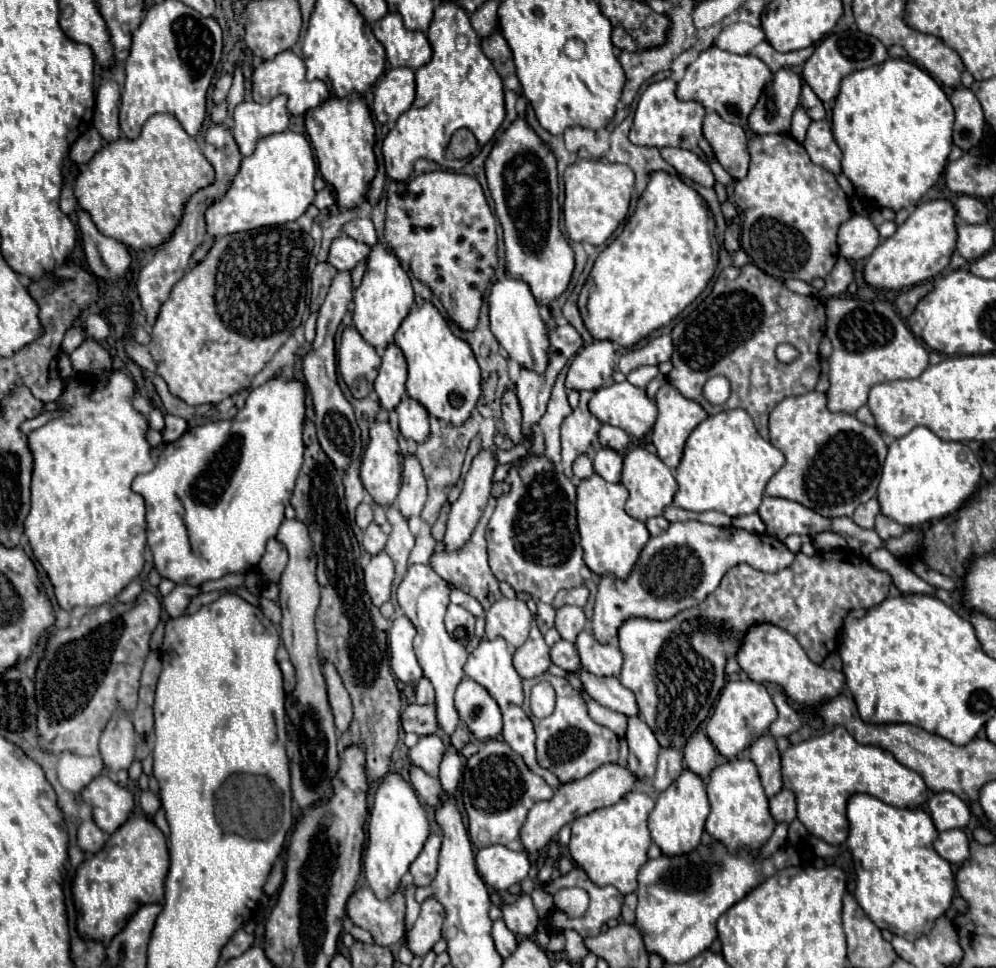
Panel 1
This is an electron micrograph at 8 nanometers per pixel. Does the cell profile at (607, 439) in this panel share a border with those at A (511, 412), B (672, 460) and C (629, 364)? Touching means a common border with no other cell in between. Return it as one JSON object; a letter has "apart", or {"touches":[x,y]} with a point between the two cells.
{"A":"apart","B":"apart","C":"apart"}

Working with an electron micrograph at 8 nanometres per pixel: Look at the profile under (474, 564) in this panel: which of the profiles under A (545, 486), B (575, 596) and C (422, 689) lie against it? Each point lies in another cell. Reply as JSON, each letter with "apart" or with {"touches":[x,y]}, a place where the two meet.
{"A":{"touches":[486,546]},"B":"apart","C":"apart"}

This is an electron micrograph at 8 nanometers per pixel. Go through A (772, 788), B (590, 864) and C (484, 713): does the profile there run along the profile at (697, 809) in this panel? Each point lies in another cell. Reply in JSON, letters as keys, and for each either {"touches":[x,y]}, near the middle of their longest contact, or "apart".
{"A":"apart","B":{"touches":[648,818]},"C":"apart"}

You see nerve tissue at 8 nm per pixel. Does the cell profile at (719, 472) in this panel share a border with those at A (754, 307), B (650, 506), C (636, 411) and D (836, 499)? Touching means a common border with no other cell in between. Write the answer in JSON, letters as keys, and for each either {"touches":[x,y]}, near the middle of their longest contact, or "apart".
{"A":{"touches":[748,415]},"B":{"touches":[677,486]},"C":"apart","D":{"touches":[782,464]}}

